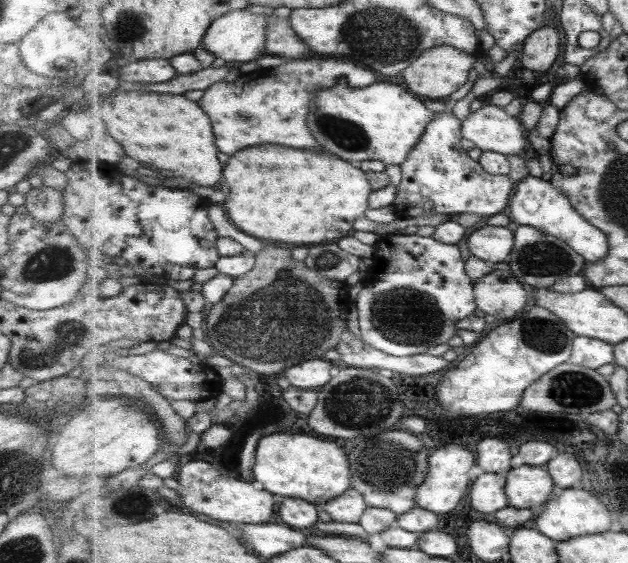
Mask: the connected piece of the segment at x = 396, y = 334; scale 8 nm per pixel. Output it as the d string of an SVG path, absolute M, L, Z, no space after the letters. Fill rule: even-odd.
M416 232L412 235L391 234L381 236L377 243L374 245L373 250L374 265L367 270L367 278L362 281L363 286L357 294L357 298L354 300L354 305L357 307L359 330L361 336L366 343L386 354L391 354L395 357L414 356L415 354L424 354L428 352L430 348L438 346L438 344L446 344L450 342L450 338L459 334L458 322L472 316L478 305L475 297L475 281L470 278L469 274L466 274L465 259L460 254L460 248L455 244L443 243L438 239L430 236L424 236Z

